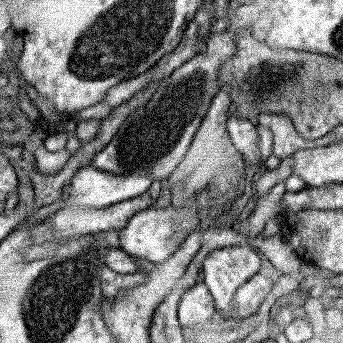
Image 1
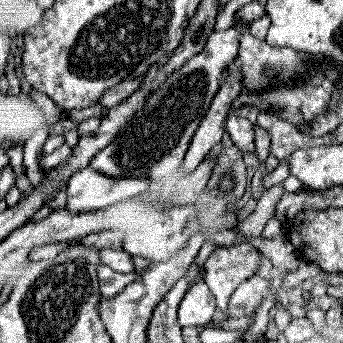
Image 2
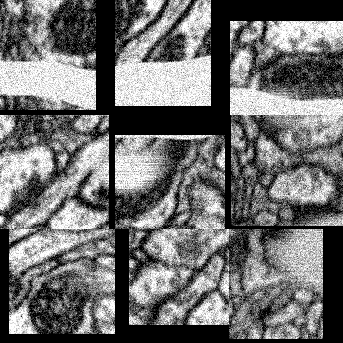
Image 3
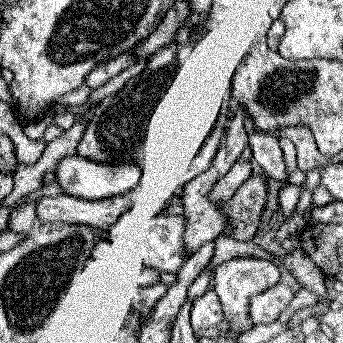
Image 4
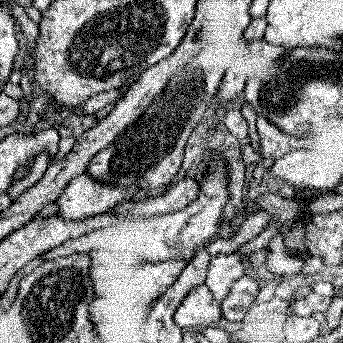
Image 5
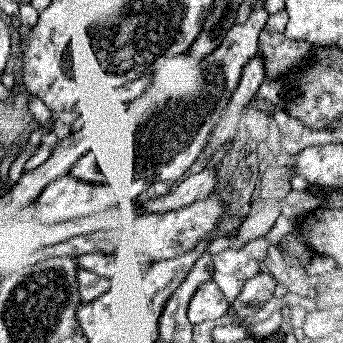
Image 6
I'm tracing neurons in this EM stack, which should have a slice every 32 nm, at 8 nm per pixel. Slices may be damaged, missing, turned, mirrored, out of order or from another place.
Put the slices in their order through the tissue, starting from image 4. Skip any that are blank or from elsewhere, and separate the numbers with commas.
4, 1, 2, 6, 5, 3

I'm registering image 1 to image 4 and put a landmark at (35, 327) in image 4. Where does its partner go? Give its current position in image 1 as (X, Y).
(56, 340)

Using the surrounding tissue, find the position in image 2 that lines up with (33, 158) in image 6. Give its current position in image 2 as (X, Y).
(55, 152)

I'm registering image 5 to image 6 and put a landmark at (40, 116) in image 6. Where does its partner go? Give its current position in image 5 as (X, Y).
(53, 112)

